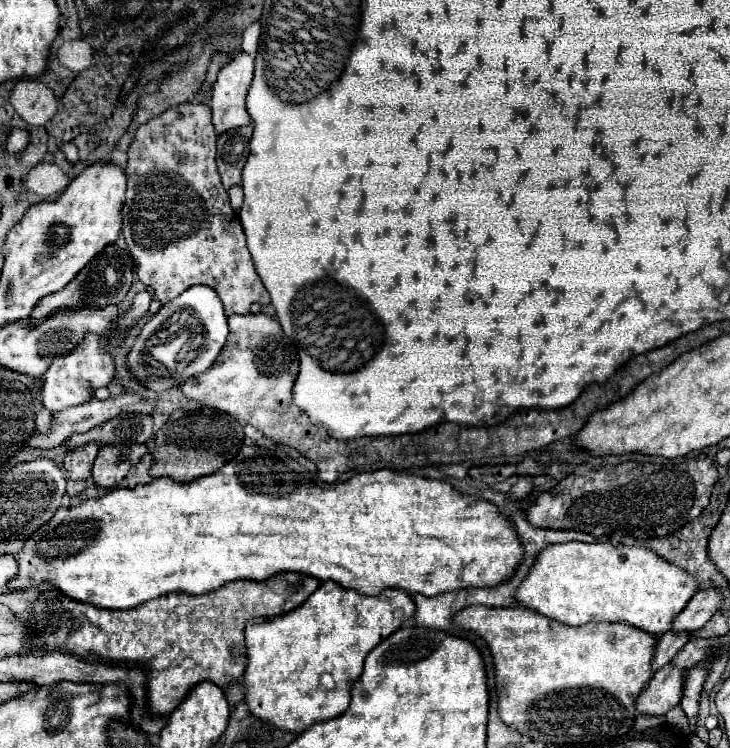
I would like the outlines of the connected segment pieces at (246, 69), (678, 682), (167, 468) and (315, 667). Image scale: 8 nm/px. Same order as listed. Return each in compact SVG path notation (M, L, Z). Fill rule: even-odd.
M238 54L230 64L226 64L216 84L212 86L212 124L216 134L242 128L250 124L246 112L246 94L254 76L254 58L250 54Z
M664 666L660 668L652 682L648 684L648 690L644 690L636 700L636 710L640 714L650 716L662 716L668 710L676 708L682 700L682 686L686 680L686 670L676 666Z
M202 408L192 412L174 412L170 420L156 432L154 436L154 464L150 468L150 476L170 476L176 482L190 482L200 476L208 476L228 464L240 450L244 442L242 424L236 422L230 414L216 408ZM184 446L198 446L184 448Z
M328 580L294 612L286 612L270 620L250 620L246 624L248 668L244 672L244 702L254 716L276 724L278 728L288 728L290 732L304 732L316 722L340 716L350 704L352 686L364 670L364 658L368 652L394 634L414 616L414 612L416 604L404 590L384 590L382 596L366 596Z

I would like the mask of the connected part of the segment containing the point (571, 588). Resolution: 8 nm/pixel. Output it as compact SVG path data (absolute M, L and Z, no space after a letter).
M566 542L566 544L552 544L540 552L530 574L524 578L524 582L516 592L516 602L520 606L526 606L530 610L536 610L552 620L570 626L582 626L588 622L624 622L660 636L672 628L674 618L686 608L688 600L696 594L698 588L700 586L694 576L688 576L686 570L682 570L676 564L668 564L668 560L664 560L654 550L644 548L640 544L624 546L610 542L606 544Z

